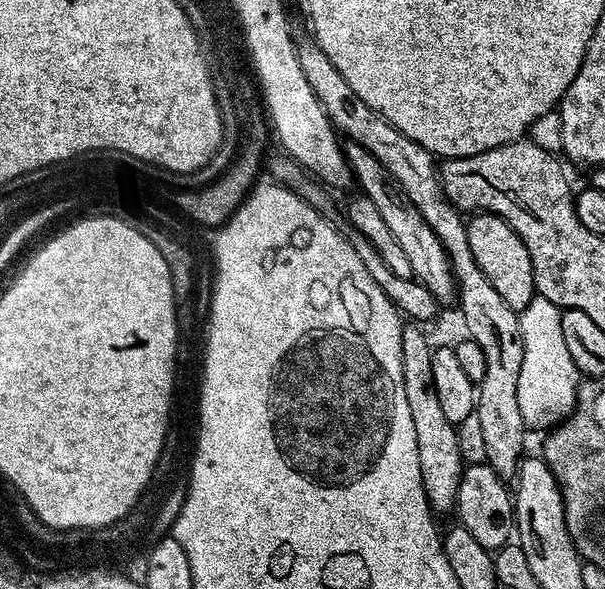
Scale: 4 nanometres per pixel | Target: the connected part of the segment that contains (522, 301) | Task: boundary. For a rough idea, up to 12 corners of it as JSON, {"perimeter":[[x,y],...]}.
{"perimeter":[[499,216],[468,219],[467,241],[515,311],[535,295],[523,240]]}

